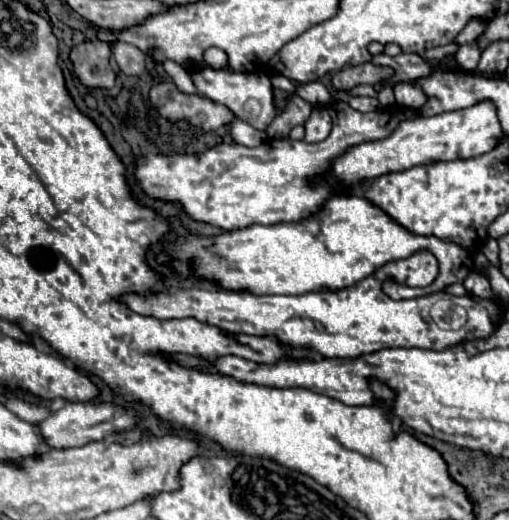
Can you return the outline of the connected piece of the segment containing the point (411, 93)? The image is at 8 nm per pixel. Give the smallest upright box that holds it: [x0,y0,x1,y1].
[394,82,428,110]

